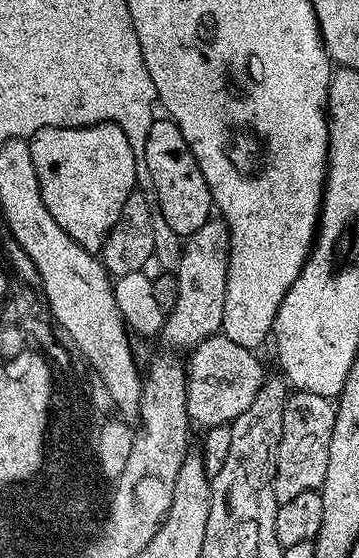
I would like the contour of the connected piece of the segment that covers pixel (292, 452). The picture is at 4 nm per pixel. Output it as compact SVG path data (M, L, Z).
M313 392L288 393L275 473L275 498L279 503L293 500L293 496L301 496L301 492L322 491L325 472L329 468L329 440L333 440L336 409L332 399Z

